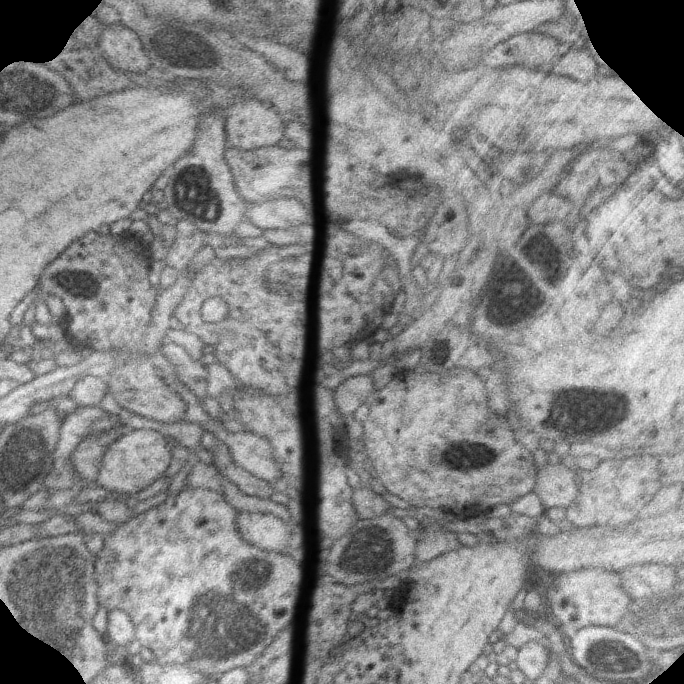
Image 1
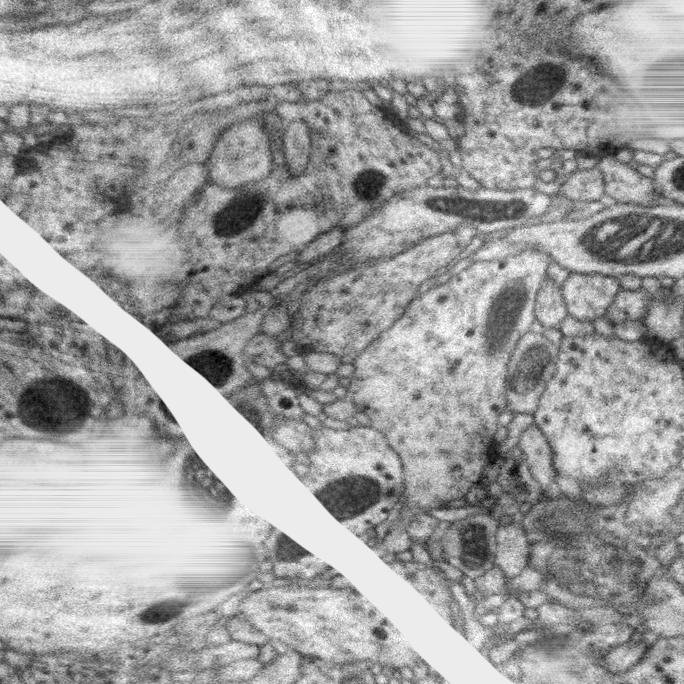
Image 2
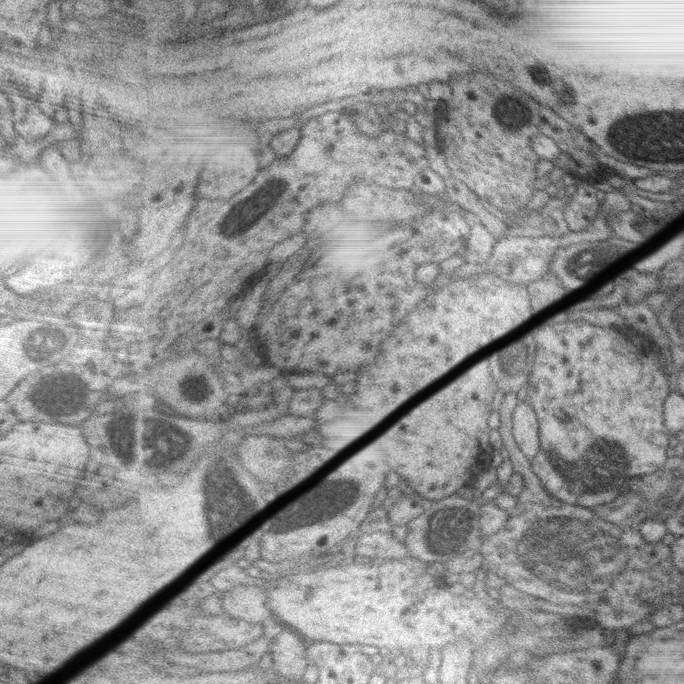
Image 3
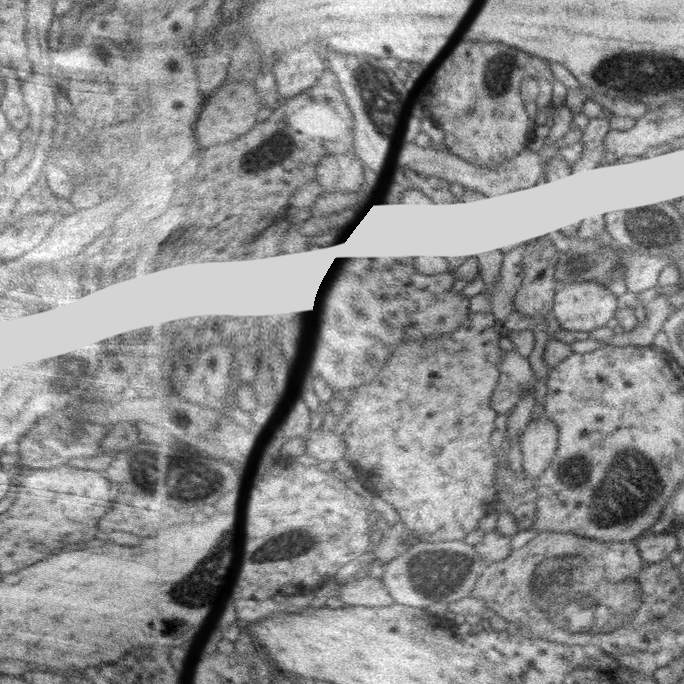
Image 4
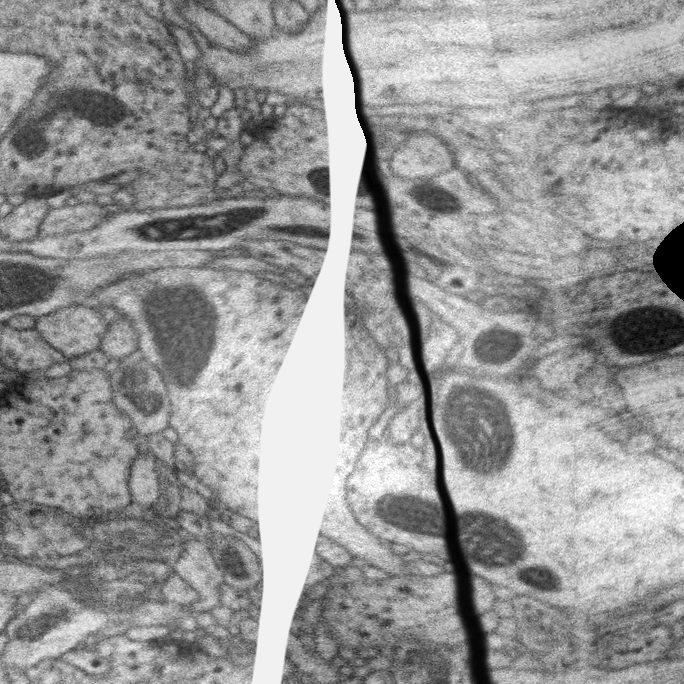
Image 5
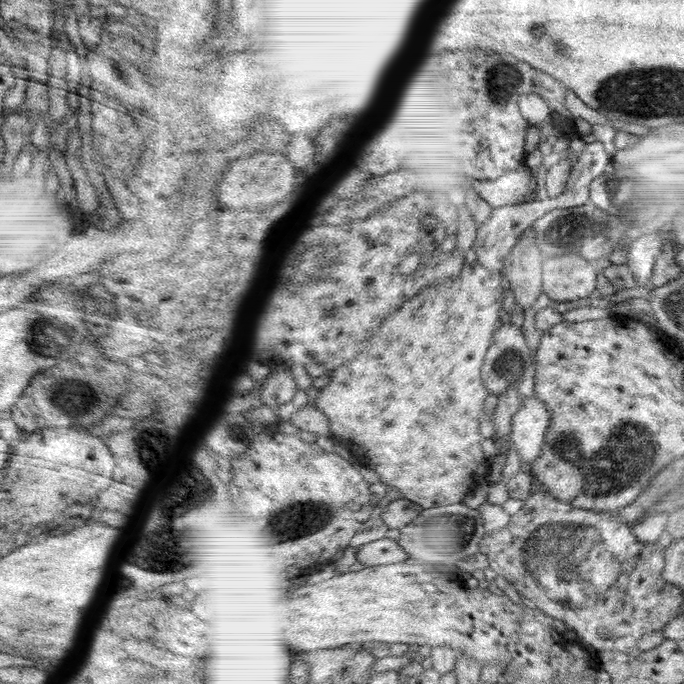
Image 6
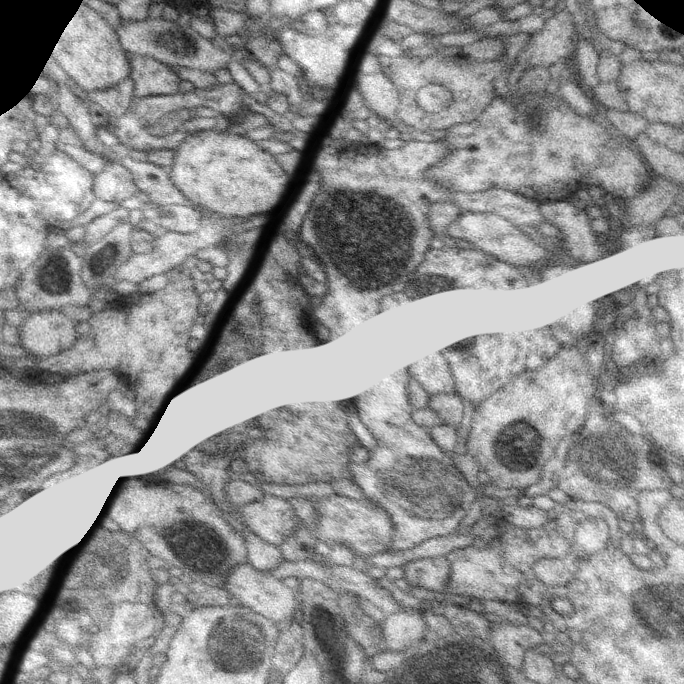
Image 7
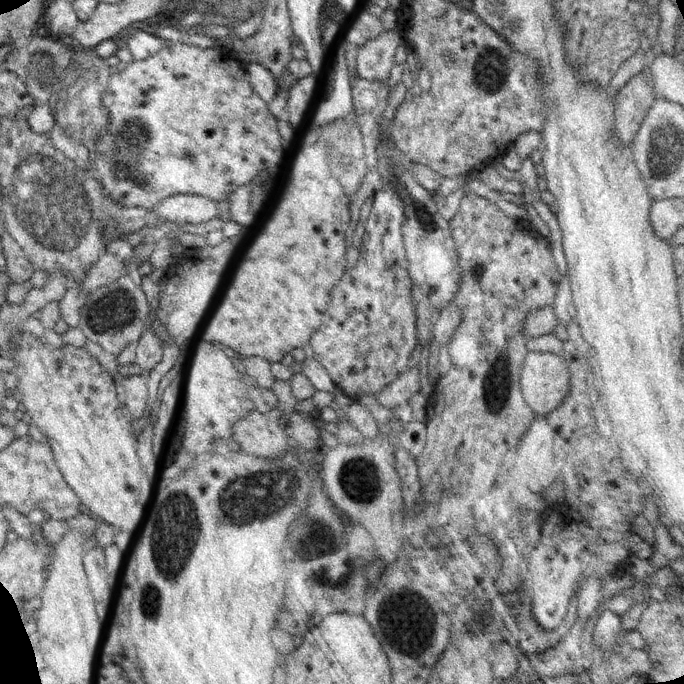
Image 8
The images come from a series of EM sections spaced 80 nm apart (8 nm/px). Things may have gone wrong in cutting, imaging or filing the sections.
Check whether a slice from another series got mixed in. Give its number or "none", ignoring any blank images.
7

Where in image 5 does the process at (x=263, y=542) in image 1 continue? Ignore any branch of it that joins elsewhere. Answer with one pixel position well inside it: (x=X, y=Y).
(x=145, y=490)

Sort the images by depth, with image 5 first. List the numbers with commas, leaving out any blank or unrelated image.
5, 2, 8, 3, 6, 4, 1

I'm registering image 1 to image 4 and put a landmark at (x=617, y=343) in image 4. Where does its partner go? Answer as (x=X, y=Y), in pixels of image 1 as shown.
(x=137, y=516)

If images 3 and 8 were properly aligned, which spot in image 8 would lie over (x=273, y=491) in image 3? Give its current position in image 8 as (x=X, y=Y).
(x=237, y=455)

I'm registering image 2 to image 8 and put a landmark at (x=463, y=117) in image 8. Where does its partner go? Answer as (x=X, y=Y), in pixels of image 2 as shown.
(x=505, y=135)

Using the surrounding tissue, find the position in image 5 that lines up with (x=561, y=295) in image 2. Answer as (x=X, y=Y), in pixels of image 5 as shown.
(x=104, y=325)

